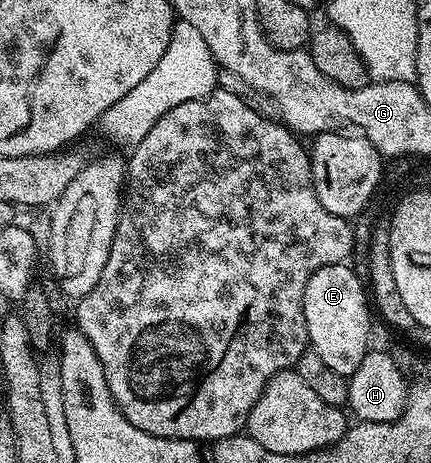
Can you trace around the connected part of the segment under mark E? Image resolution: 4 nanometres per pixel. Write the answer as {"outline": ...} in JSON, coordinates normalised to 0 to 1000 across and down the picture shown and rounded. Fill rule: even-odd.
{"outline":[[[803,568],[752,572],[752,581],[733,581],[724,598],[715,598],[715,616],[705,616],[705,693],[710,695],[710,730],[717,747],[742,762],[752,788],[773,803],[810,814],[826,806],[835,780],[863,756],[858,741],[858,680],[863,663],[854,652],[854,620],[826,587]]]}

